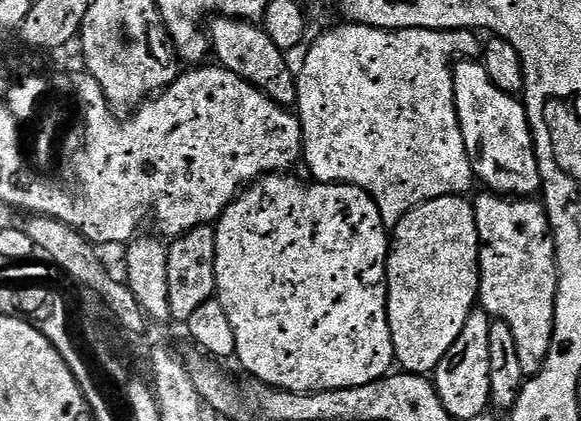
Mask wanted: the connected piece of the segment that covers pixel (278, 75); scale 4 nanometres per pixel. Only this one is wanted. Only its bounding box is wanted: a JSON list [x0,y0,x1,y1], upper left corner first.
[206,17,296,108]

